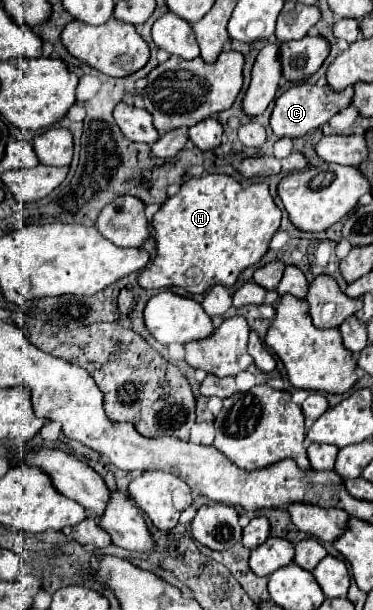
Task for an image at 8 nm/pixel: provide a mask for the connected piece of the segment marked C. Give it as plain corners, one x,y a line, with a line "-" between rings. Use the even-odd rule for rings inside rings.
294,84
292,88
288,88
276,102
274,102
274,110
270,116
270,126
272,132
282,138
282,136
290,136
290,138
300,138
304,134
308,134
310,130
316,130
320,126
324,126
334,114
338,114
342,108
352,104
352,96
354,96
354,88
348,86
342,92
334,92
330,86
316,86
316,84

